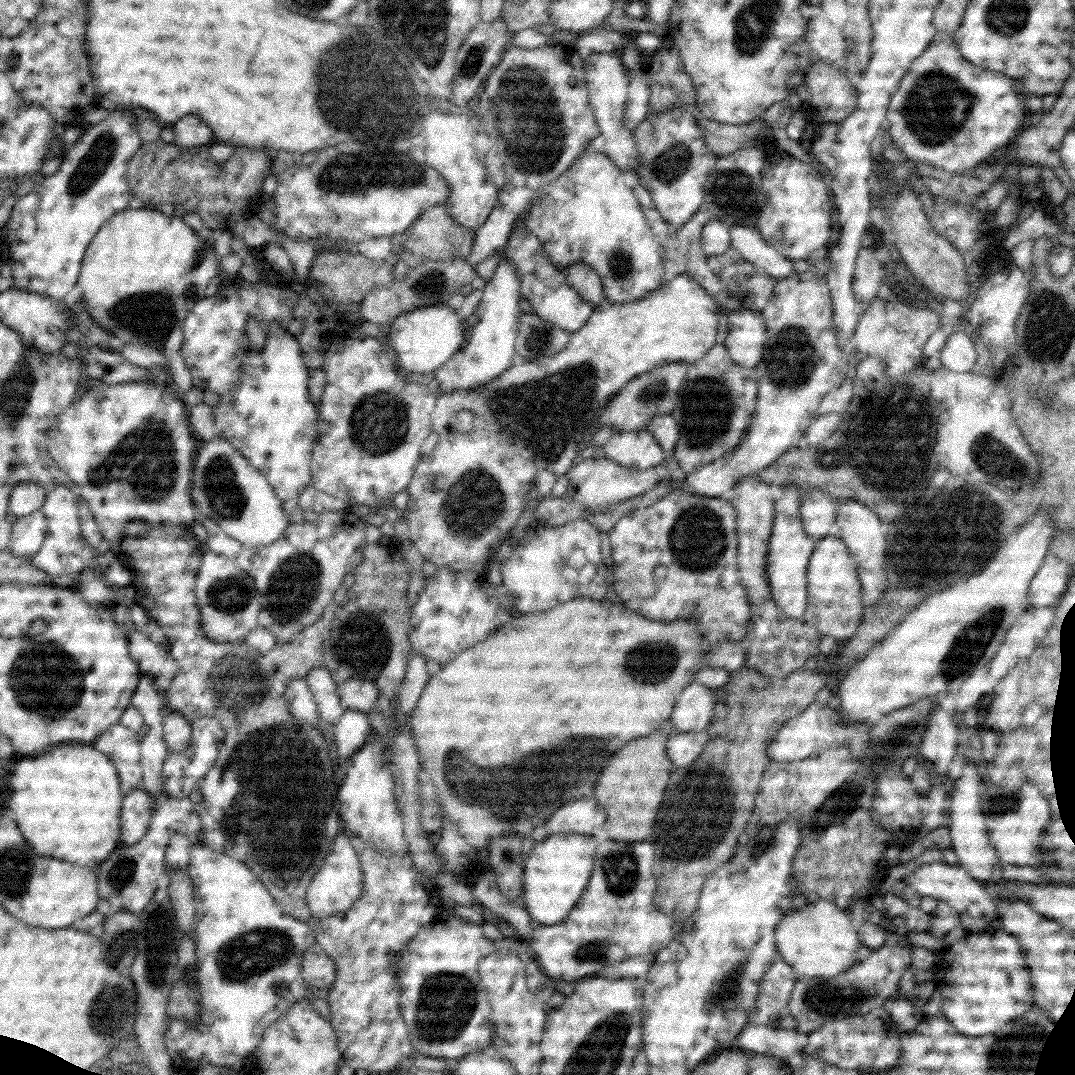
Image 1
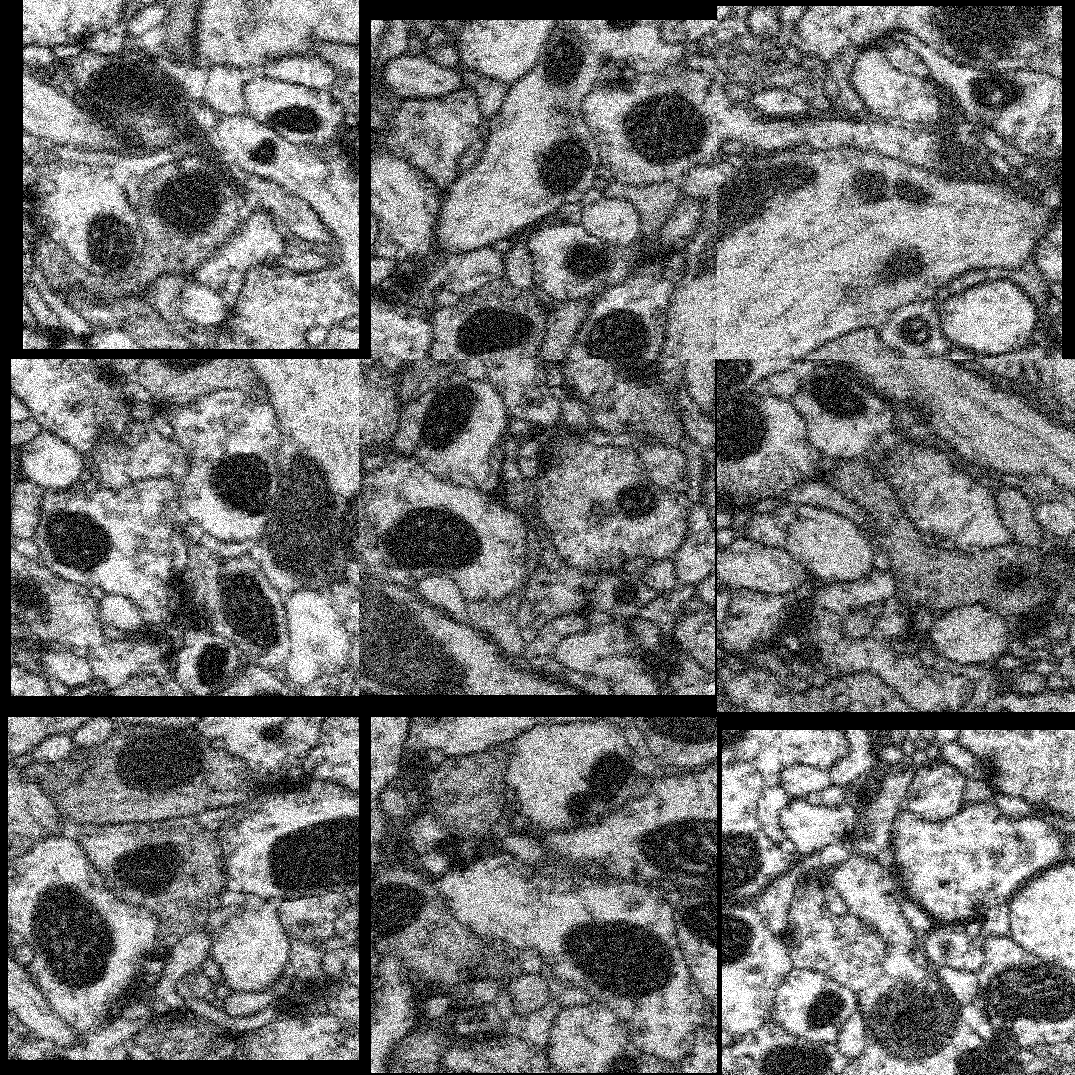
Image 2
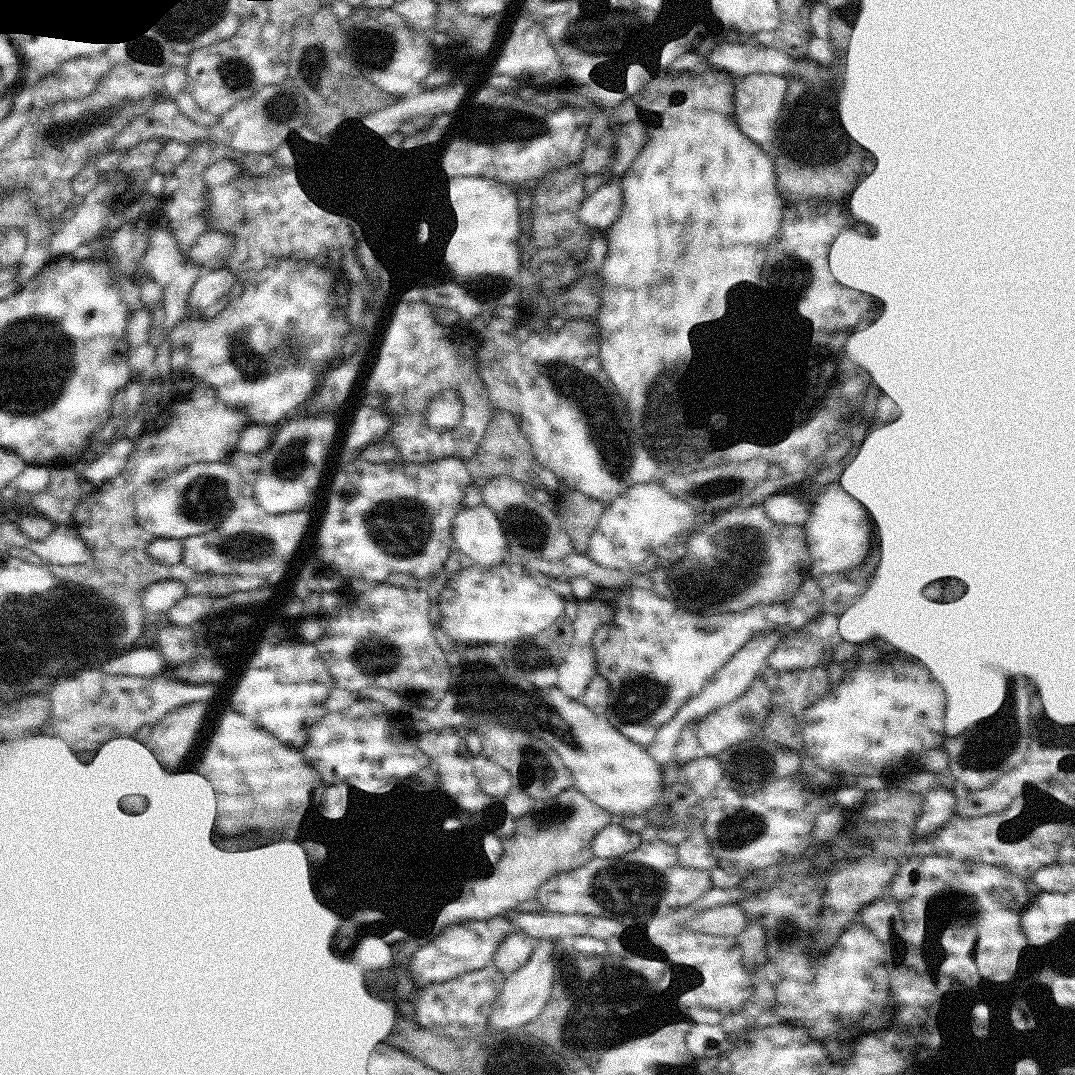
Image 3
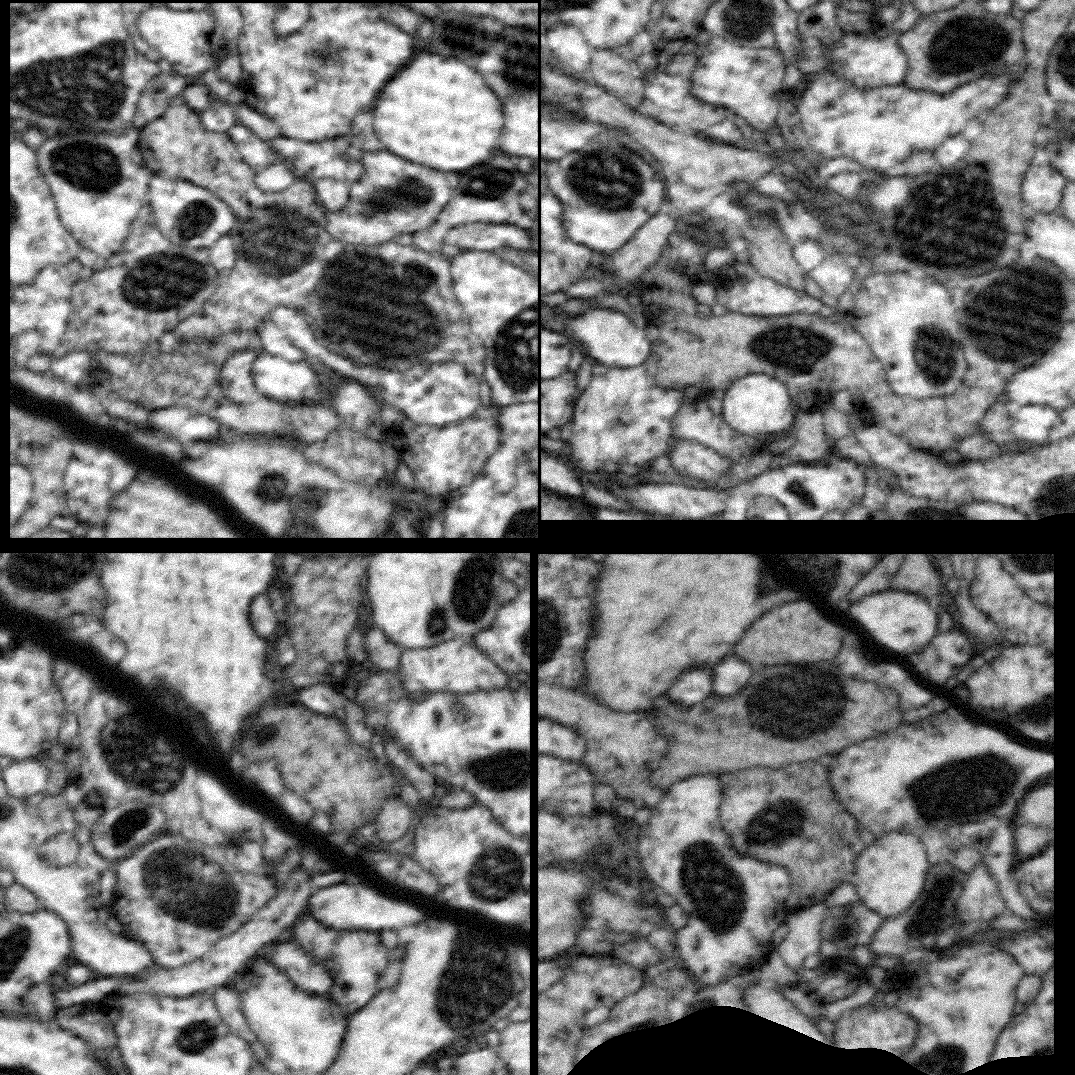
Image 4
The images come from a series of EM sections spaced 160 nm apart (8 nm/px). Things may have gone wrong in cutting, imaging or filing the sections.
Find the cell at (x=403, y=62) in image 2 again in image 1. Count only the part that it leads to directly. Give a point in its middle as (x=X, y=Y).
(x=491, y=334)

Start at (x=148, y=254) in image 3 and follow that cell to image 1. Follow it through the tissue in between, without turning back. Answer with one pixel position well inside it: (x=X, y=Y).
(x=28, y=536)

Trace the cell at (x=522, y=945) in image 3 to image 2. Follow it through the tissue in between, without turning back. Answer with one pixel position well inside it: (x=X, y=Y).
(x=224, y=92)

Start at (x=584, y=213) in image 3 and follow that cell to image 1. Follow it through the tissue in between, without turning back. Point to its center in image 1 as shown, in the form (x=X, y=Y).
(x=190, y=133)

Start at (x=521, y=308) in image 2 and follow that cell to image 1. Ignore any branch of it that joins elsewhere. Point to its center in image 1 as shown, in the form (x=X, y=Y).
(x=716, y=402)

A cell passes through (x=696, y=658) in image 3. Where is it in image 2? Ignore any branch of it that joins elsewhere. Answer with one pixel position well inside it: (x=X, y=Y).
(x=405, y=202)

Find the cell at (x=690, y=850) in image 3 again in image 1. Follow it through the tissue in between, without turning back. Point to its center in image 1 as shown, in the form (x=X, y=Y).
(x=746, y=240)

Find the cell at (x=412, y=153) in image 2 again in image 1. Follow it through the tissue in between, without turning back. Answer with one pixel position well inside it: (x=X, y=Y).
(x=552, y=299)

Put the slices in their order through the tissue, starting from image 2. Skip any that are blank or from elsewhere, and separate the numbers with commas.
2, 4, 1, 3

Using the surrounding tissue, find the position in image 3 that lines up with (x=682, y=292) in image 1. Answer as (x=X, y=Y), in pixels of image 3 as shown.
(x=641, y=773)

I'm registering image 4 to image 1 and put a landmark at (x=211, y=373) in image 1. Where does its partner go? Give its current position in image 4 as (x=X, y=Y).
(x=504, y=682)

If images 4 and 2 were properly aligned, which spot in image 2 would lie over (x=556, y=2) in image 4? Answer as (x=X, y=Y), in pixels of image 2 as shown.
(x=444, y=558)

